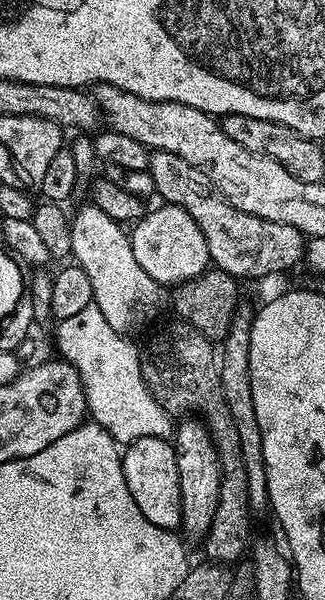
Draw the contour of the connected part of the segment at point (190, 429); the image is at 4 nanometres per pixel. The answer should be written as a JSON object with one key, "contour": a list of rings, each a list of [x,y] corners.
{"contour":[[[183,418],[173,428],[172,442],[176,453],[176,473],[180,473],[181,530],[204,537],[216,517],[216,501],[220,501],[220,461],[210,431],[198,419]]]}

